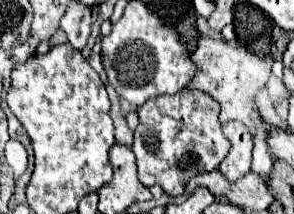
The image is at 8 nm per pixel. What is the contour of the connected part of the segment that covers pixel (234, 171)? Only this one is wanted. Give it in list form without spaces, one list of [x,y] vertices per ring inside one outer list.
[[[230,121],[222,125],[222,131],[226,139],[232,143],[232,149],[228,157],[220,163],[220,171],[226,175],[228,181],[236,181],[242,175],[250,171],[250,159],[252,159],[252,135],[244,123]]]

